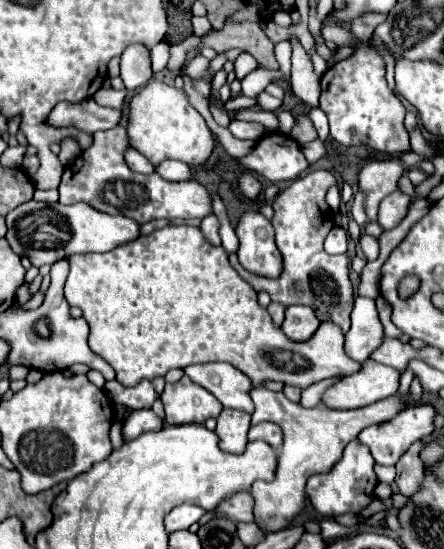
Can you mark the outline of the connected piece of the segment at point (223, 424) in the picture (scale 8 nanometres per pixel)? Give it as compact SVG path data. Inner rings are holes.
M224 408L222 414L218 416L218 426L216 426L216 434L220 438L222 450L236 452L236 454L244 452L248 428L250 428L250 414L248 412Z

